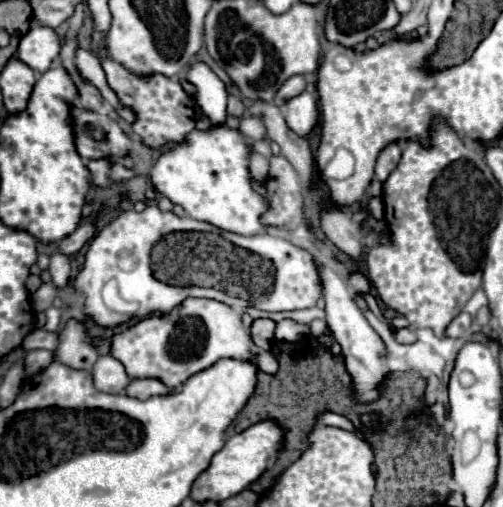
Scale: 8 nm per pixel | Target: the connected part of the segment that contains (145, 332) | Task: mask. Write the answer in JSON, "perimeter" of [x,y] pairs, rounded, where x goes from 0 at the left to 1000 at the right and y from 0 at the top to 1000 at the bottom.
{"perimeter":[[[366,590],[342,617],[302,621],[266,645],[223,665],[223,700],[266,744],[310,744],[330,763],[358,763],[382,740],[414,728],[437,708],[473,708],[509,720],[517,732],[545,740],[553,712],[537,692],[517,692],[481,641],[481,625],[449,598],[425,590]]]}

